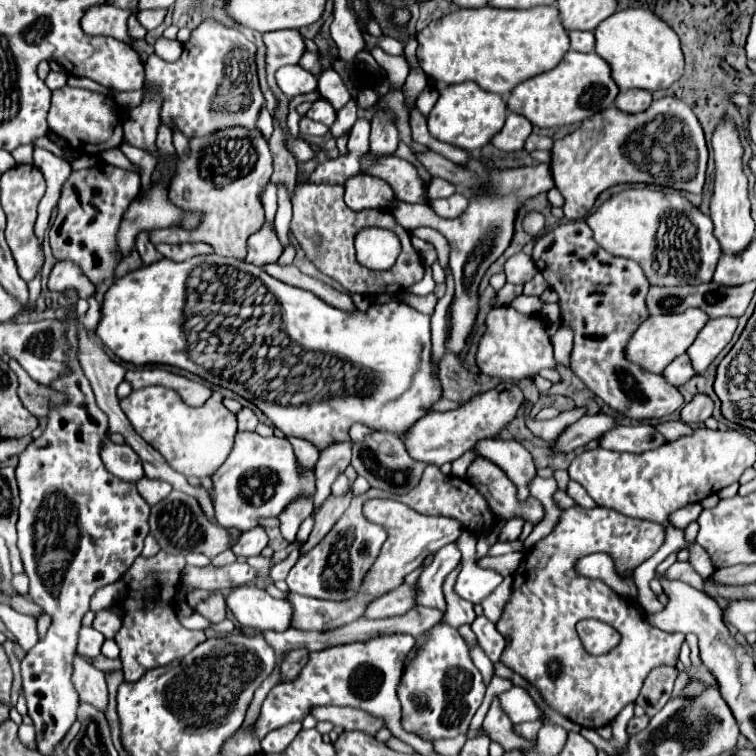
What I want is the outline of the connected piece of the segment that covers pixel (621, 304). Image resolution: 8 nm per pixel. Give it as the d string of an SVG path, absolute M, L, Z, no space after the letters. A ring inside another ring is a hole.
M528 211L524 215L522 229L536 237L532 259L550 289L558 293L560 319L574 333L574 347L570 351L572 373L580 377L606 405L632 419L660 419L682 407L684 399L680 391L666 383L662 375L640 371L640 367L624 359L624 343L628 343L632 331L648 319L644 299L650 285L640 265L606 253L592 239L592 231L584 219L562 223L546 231L544 215ZM626 375L634 379L634 389L630 391L624 391Z

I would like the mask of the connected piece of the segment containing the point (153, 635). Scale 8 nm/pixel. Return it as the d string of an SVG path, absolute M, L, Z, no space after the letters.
M160 551L152 559L138 557L136 563L128 569L128 575L124 575L124 581L128 583L128 595L120 605L122 629L116 633L116 643L120 647L120 661L126 681L136 681L148 669L188 655L188 651L206 639L204 631L184 629L172 609L172 595L180 585L180 571L184 565L184 557L164 555L164 551Z

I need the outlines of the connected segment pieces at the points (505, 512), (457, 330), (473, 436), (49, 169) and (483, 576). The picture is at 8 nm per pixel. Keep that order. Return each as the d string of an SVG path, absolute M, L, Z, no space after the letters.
M478 457L468 467L466 479L486 497L496 517L512 519L516 515L532 525L536 525L536 519L542 519L542 503L536 497L520 501L514 483L490 459Z
M538 163L532 167L520 167L520 169L494 169L490 175L490 183L480 189L468 209L456 217L456 219L442 219L436 215L429 204L408 204L404 201L394 201L390 205L390 211L396 215L396 221L404 229L415 229L421 226L434 227L438 229L450 243L450 269L456 279L456 293L454 301L448 309L450 325L448 325L448 335L446 335L446 349L450 349L454 355L460 355L460 351L466 345L468 335L474 329L476 315L480 311L478 301L478 285L486 273L486 269L506 251L512 233L514 233L514 217L518 205L526 197L534 197L542 191L550 191L554 187L554 179L550 173L550 167L546 163Z
M500 381L494 389L474 395L468 403L458 407L456 411L430 411L424 419L420 419L408 435L402 439L408 447L408 453L414 459L432 465L444 465L458 459L464 451L472 449L482 439L494 439L498 433L516 419L518 409L524 403L524 395L514 383Z
M40 147L34 149L34 165L40 167L40 171L46 177L46 185L48 185L46 195L42 197L42 201L38 205L38 221L36 221L36 235L40 235L40 241L42 241L44 231L48 227L48 221L50 221L52 207L60 199L60 191L64 187L64 181L72 173L72 165L66 159L56 157L54 153L50 153L46 149L40 149Z
M464 531L458 537L458 547L462 551L462 571L458 575L458 581L454 585L454 591L472 603L480 603L486 595L490 595L500 583L502 575L492 569L482 569L476 565L476 551L474 551L476 539L472 533Z

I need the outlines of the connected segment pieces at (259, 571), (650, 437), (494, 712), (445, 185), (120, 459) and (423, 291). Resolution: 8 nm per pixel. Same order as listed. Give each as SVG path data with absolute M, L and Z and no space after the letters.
M250 557L248 559L248 565L256 571L256 575L258 577L270 577L270 571L272 571L272 567L276 565L274 561L272 561L272 557Z
M618 425L612 431L606 431L602 437L598 437L598 445L612 451L630 451L630 453L642 453L654 447L660 447L664 443L664 437L656 433L650 425Z
M494 699L488 713L486 713L486 719L484 719L484 727L490 735L492 741L498 741L506 751L510 749L520 749L520 747L532 747L534 743L532 741L524 741L522 737L518 737L514 731L512 731L512 721L508 719L508 715L502 711L500 707L500 701Z
M432 179L430 187L428 187L428 197L430 199L440 199L440 197L450 197L452 193L456 193L456 189L452 187L452 183L444 181L444 179Z
M106 439L102 449L102 461L112 475L128 483L136 483L138 479L144 477L140 457L128 445L116 445Z
M428 267L428 269L426 269L426 275L424 275L424 279L422 279L420 283L416 283L416 287L408 287L406 291L410 291L410 293L416 293L416 295L428 295L430 291L434 291L434 279L432 279L432 269Z

